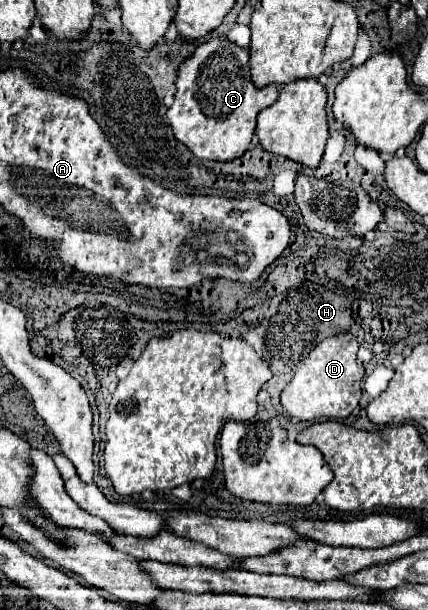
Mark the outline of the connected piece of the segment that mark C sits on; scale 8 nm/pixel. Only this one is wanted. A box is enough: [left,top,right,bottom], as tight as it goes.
[168,37,278,161]

